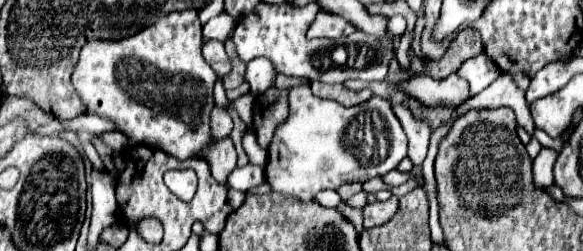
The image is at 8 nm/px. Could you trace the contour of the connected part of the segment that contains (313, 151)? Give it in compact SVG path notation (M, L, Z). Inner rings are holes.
M302 85L292 87L288 99L290 115L276 129L266 163L266 179L276 193L310 201L318 191L382 177L408 155L408 137L390 103L382 97L374 95L358 107L344 107L314 97L310 87ZM378 137L382 137L382 145Z

